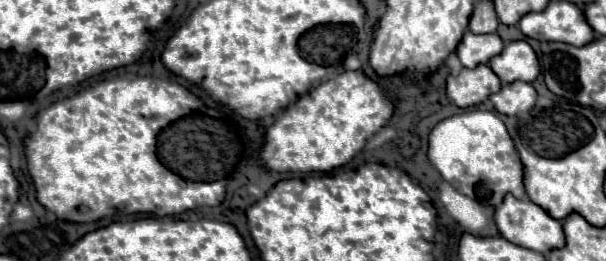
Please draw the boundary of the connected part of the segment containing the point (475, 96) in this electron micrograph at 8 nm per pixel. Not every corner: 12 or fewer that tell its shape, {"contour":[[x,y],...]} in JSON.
{"contour":[[489,65],[449,75],[447,97],[481,105],[501,81]]}

